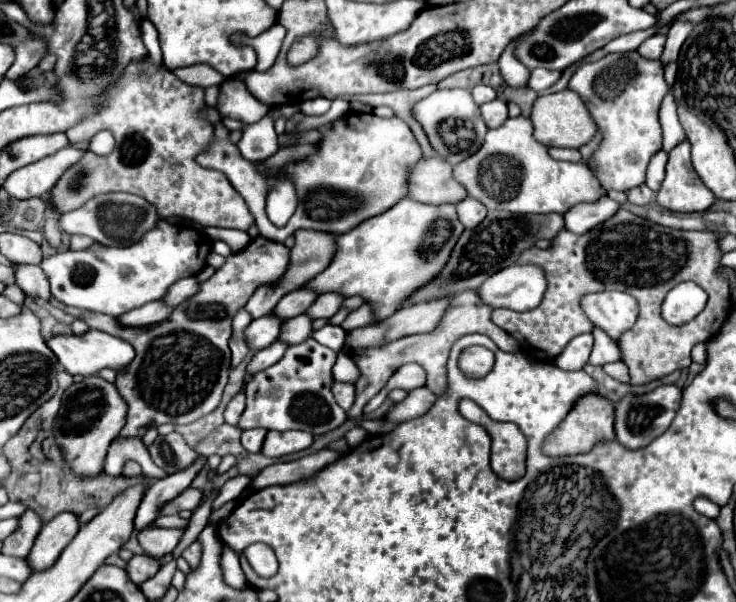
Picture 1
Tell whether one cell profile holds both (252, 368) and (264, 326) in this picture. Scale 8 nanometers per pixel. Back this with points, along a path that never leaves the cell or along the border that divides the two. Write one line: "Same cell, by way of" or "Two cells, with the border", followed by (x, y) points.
Two cells, with the border (256, 352), (260, 351), (261, 349), (269, 347), (271, 343), (274, 343), (276, 340), (278, 340)

